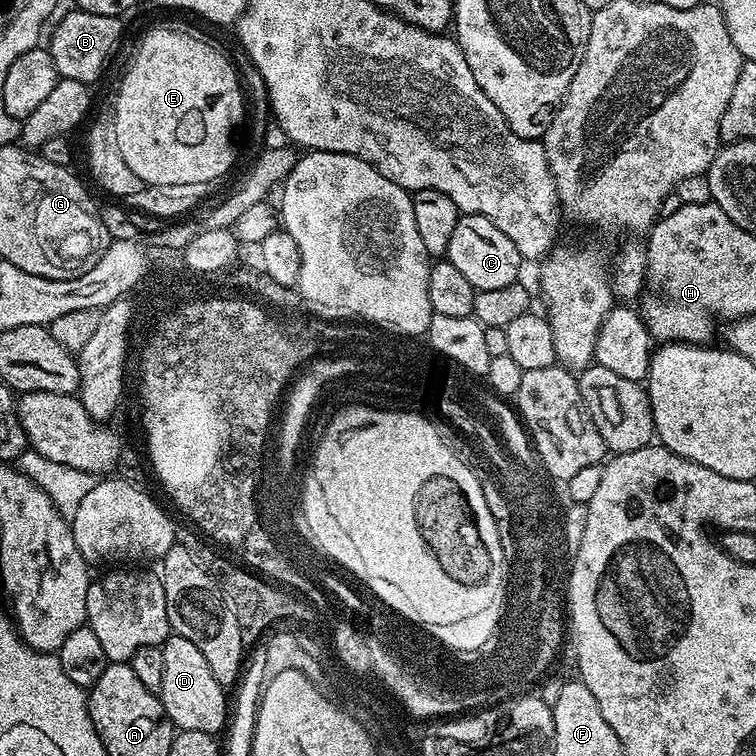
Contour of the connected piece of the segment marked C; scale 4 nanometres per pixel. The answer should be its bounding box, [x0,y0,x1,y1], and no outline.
[446,215,522,292]

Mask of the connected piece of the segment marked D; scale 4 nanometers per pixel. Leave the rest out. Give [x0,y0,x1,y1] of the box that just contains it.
[158,635,230,736]

